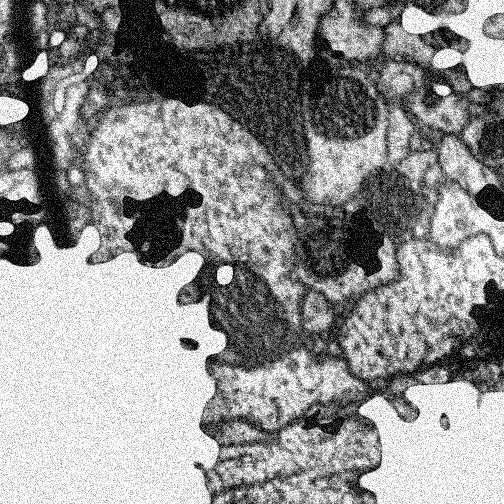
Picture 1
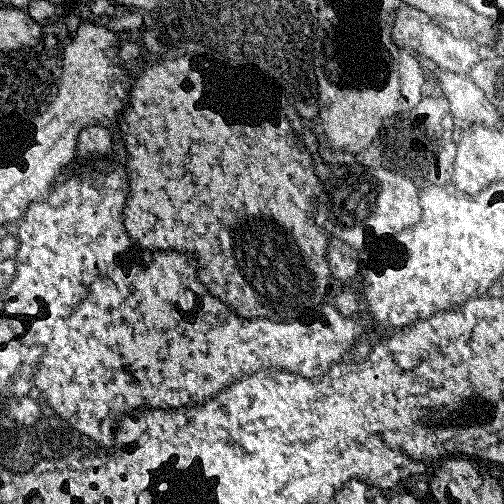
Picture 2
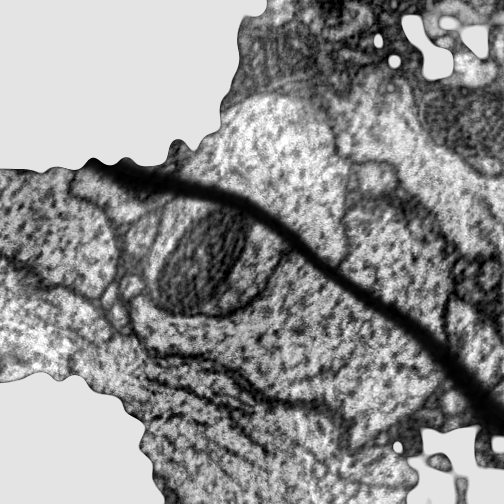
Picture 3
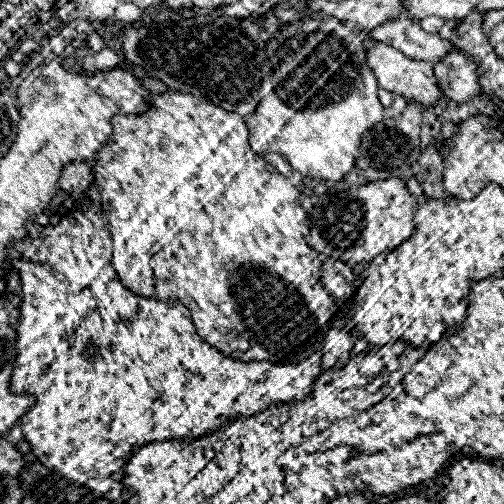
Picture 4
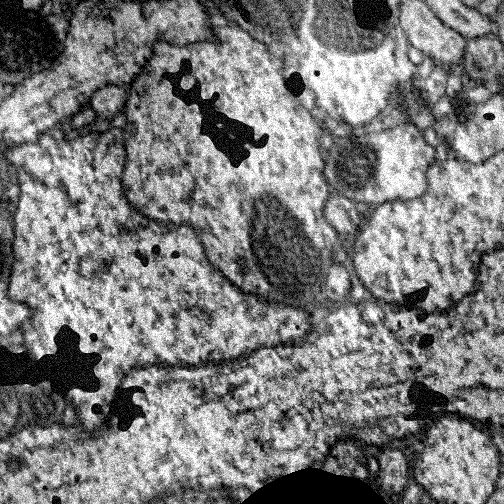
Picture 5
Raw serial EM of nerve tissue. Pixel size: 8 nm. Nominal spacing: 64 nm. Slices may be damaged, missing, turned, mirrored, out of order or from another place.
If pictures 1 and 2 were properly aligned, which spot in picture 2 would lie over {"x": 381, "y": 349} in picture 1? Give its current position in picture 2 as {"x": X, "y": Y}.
{"x": 408, "y": 293}

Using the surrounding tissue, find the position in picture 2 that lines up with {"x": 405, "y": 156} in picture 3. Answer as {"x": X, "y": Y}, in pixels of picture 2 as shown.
{"x": 74, "y": 125}

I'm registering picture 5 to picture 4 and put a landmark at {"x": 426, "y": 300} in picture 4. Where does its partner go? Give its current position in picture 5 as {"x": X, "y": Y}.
{"x": 433, "y": 261}

